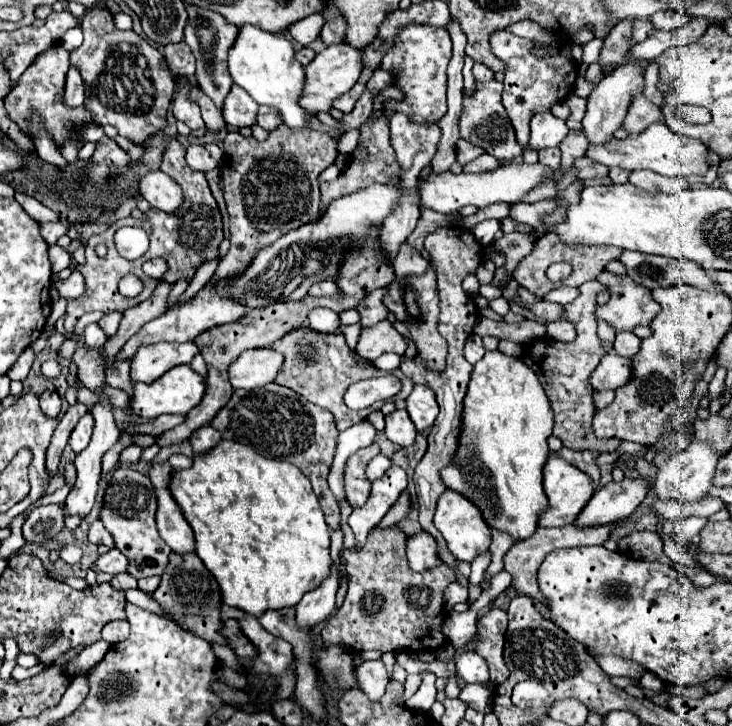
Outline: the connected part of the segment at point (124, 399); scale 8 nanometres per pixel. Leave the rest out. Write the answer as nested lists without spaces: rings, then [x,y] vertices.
[[[106,384],[106,387],[104,387],[104,392],[108,395],[108,397],[110,397],[114,407],[122,409],[128,407],[131,396],[124,390],[112,388]]]

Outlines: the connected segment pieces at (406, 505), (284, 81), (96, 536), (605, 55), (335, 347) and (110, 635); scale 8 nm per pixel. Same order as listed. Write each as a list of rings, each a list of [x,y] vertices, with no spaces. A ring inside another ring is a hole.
[[[404,491],[404,493],[398,497],[398,501],[388,509],[386,517],[384,517],[376,527],[378,527],[378,529],[388,529],[390,525],[398,525],[404,517],[410,515],[410,511],[412,511],[412,497],[410,497],[408,491]]]
[[[252,25],[240,27],[238,39],[234,47],[228,51],[228,71],[236,85],[246,89],[258,105],[266,105],[280,113],[282,123],[290,129],[308,129],[310,119],[316,113],[302,109],[298,103],[302,97],[302,89],[306,85],[306,71],[296,61],[292,43],[284,35],[272,35]]]
[[[94,521],[92,525],[90,525],[90,531],[88,531],[88,539],[92,541],[92,543],[102,543],[102,545],[106,545],[106,547],[114,547],[114,539],[110,537],[110,533],[108,533],[108,529],[102,525],[102,521]]]
[[[622,19],[618,25],[612,27],[610,35],[604,39],[604,47],[600,51],[600,65],[620,65],[624,55],[628,53],[630,45],[634,43],[630,37],[632,25],[636,19]]]
[[[302,327],[294,333],[288,333],[284,339],[276,341],[272,345],[276,351],[280,351],[284,355],[284,367],[276,377],[276,383],[294,389],[296,393],[300,393],[302,397],[310,399],[314,405],[320,405],[324,409],[328,409],[334,419],[336,419],[336,427],[338,431],[344,431],[346,427],[366,419],[366,415],[372,411],[372,407],[362,409],[362,411],[352,411],[344,405],[344,393],[346,389],[360,381],[360,379],[372,379],[372,377],[382,377],[386,373],[382,373],[380,369],[372,367],[366,361],[356,359],[354,355],[350,355],[348,343],[344,341],[344,335],[320,335],[310,327]]]
[[[110,621],[108,625],[104,625],[102,629],[102,639],[108,641],[110,645],[114,643],[120,643],[128,637],[128,621]]]

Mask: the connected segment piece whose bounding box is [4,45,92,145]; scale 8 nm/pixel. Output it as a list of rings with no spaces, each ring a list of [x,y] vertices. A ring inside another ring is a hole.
[[[54,45],[54,49],[48,49],[46,53],[38,55],[34,59],[34,63],[30,63],[30,67],[22,73],[22,77],[18,79],[18,85],[4,99],[4,105],[6,105],[8,115],[20,125],[22,131],[26,131],[26,127],[28,127],[28,115],[30,115],[32,109],[36,109],[42,115],[42,119],[46,123],[46,129],[54,135],[54,139],[58,141],[58,145],[64,143],[64,139],[68,137],[68,133],[72,129],[76,129],[84,121],[92,121],[90,113],[84,107],[70,109],[70,107],[66,107],[62,103],[64,77],[66,77],[66,71],[68,69],[70,69],[68,51],[62,45]]]

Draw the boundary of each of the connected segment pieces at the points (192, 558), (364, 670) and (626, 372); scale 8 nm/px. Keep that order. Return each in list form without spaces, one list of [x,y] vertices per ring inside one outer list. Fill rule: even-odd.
[[[196,553],[190,555],[170,555],[170,563],[162,575],[158,589],[152,593],[154,601],[164,609],[164,613],[176,621],[182,629],[190,631],[196,637],[206,639],[208,643],[226,645],[226,637],[222,637],[222,619],[220,619],[220,587],[212,573],[204,567]]]
[[[364,661],[356,667],[356,681],[362,693],[370,697],[370,701],[378,701],[386,693],[388,675],[382,661]]]
[[[616,353],[604,355],[600,365],[590,375],[590,387],[594,391],[618,389],[630,379],[630,359],[620,357]]]

